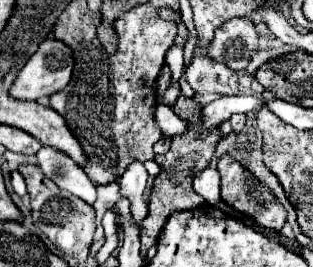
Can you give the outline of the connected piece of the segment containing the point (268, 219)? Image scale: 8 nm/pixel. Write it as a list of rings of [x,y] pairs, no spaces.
[[[225,154],[225,156],[221,156],[219,162],[217,162],[217,172],[221,174],[221,198],[223,198],[227,204],[231,204],[233,208],[237,208],[239,212],[245,212],[245,214],[247,214],[249,218],[253,218],[259,226],[265,226],[265,228],[271,228],[271,230],[281,230],[281,228],[283,228],[283,224],[285,224],[285,220],[287,220],[287,210],[285,210],[283,204],[273,196],[273,192],[271,192],[259,178],[255,178],[255,176],[249,172],[249,168],[247,168],[241,160],[237,160],[237,158]]]

